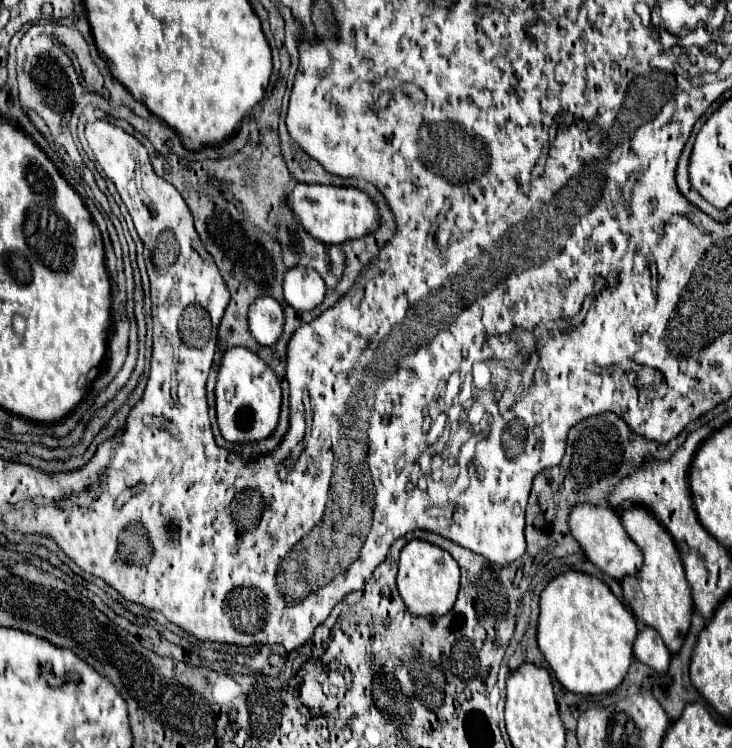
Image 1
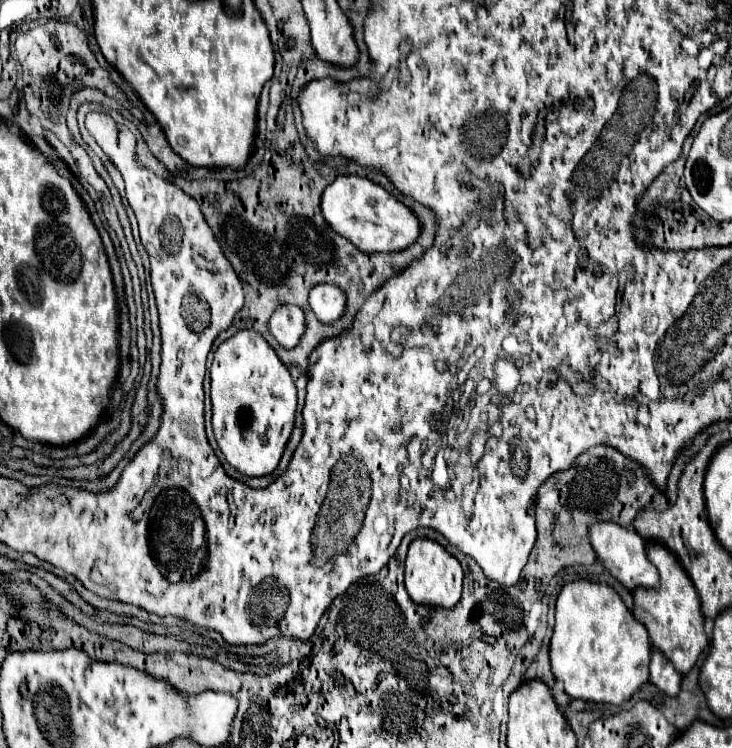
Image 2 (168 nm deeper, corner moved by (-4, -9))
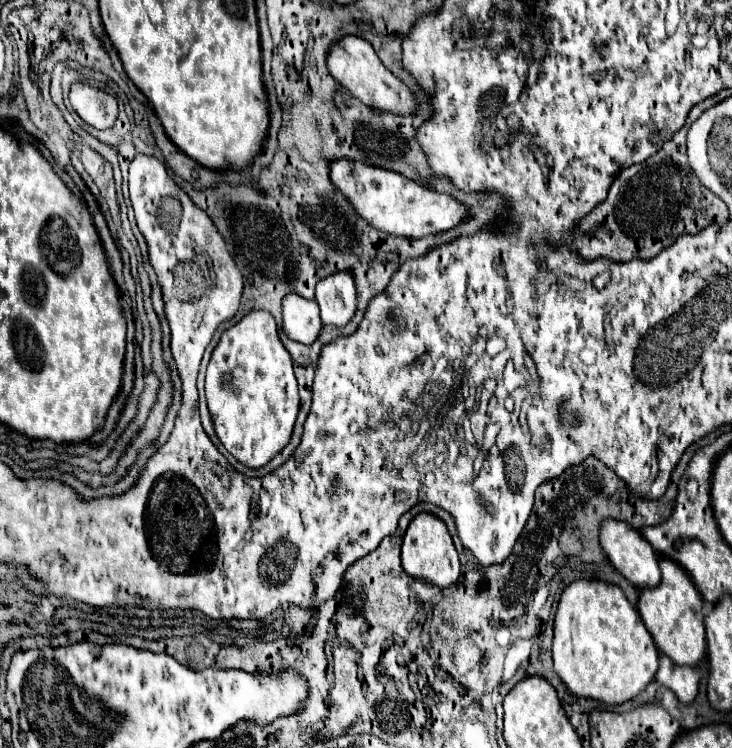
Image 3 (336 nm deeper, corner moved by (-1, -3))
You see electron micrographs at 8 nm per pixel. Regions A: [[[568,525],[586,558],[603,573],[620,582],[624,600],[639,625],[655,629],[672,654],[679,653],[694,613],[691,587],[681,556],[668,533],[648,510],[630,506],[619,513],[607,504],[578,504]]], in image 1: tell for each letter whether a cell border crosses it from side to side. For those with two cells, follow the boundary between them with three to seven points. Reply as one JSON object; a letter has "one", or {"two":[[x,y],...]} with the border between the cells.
{"A":{"two":[[619,513],[627,536],[642,557],[636,572],[626,575],[619,581]]}}

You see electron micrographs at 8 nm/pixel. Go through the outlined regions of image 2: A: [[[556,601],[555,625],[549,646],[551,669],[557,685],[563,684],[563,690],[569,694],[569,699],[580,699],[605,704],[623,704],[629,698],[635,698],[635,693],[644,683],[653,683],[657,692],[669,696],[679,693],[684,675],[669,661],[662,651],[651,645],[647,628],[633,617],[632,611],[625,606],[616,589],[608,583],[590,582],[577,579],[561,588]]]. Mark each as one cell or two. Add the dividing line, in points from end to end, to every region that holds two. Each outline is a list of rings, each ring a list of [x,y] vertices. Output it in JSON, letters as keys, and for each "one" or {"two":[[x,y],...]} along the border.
{"A":{"two":[[653,648],[649,658],[649,681]]}}

